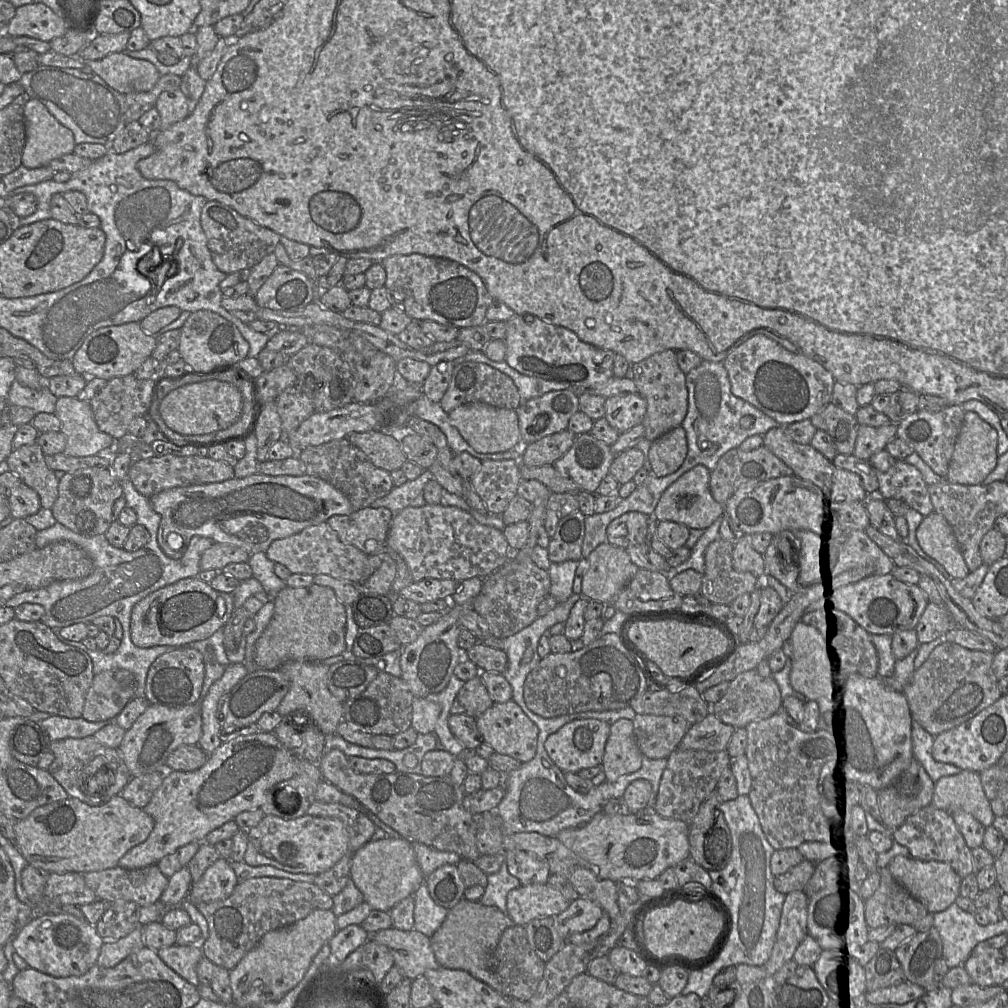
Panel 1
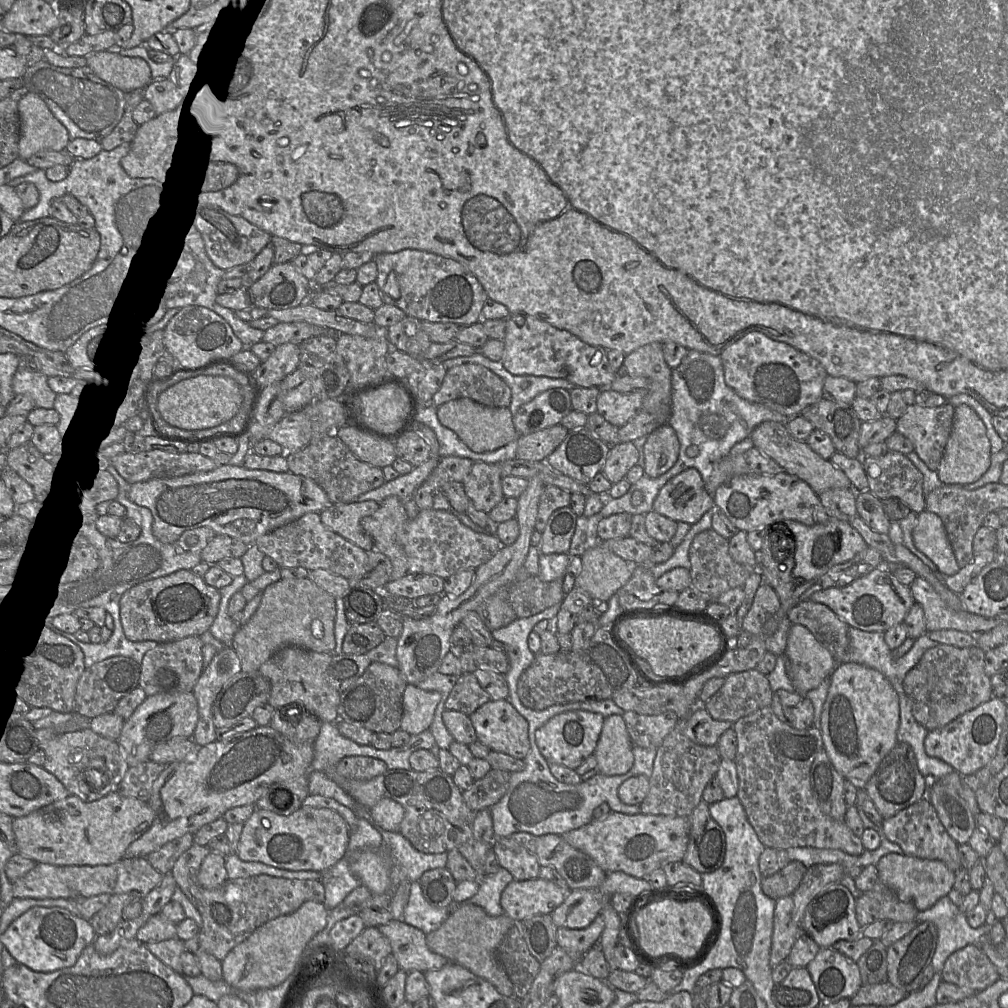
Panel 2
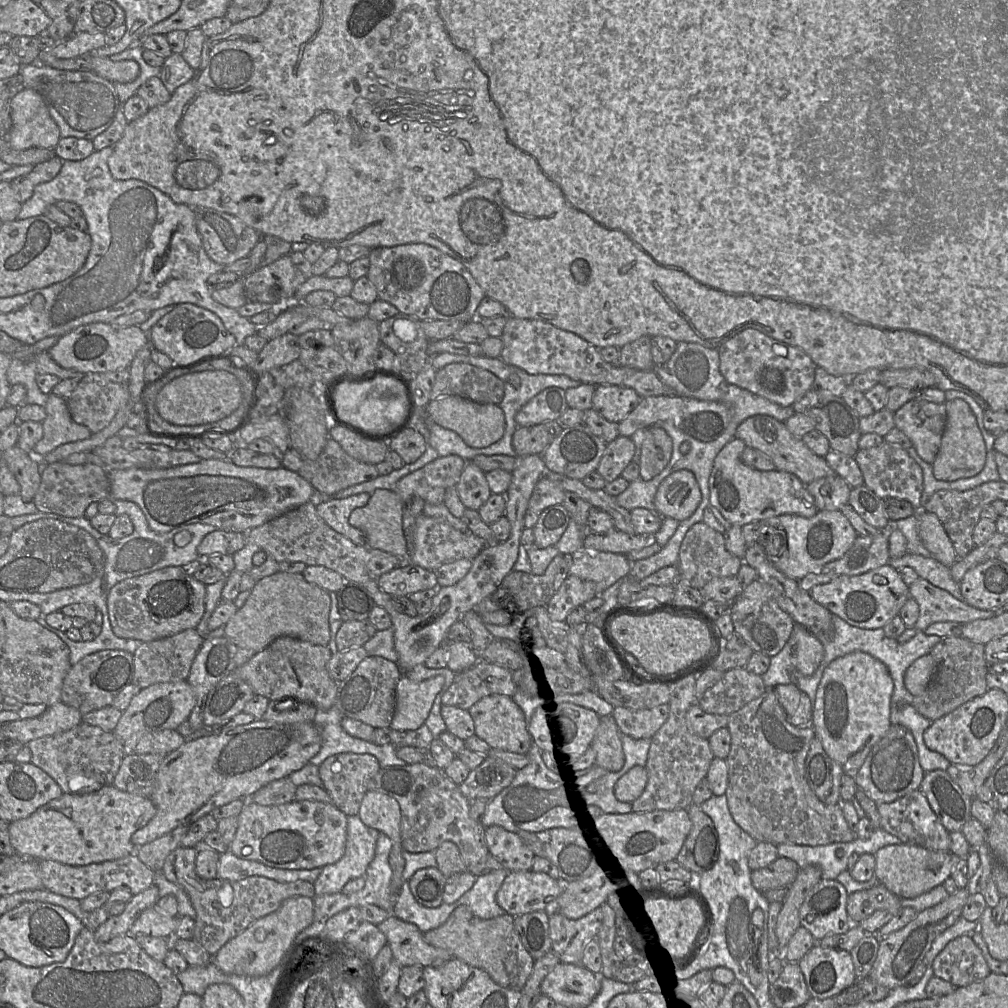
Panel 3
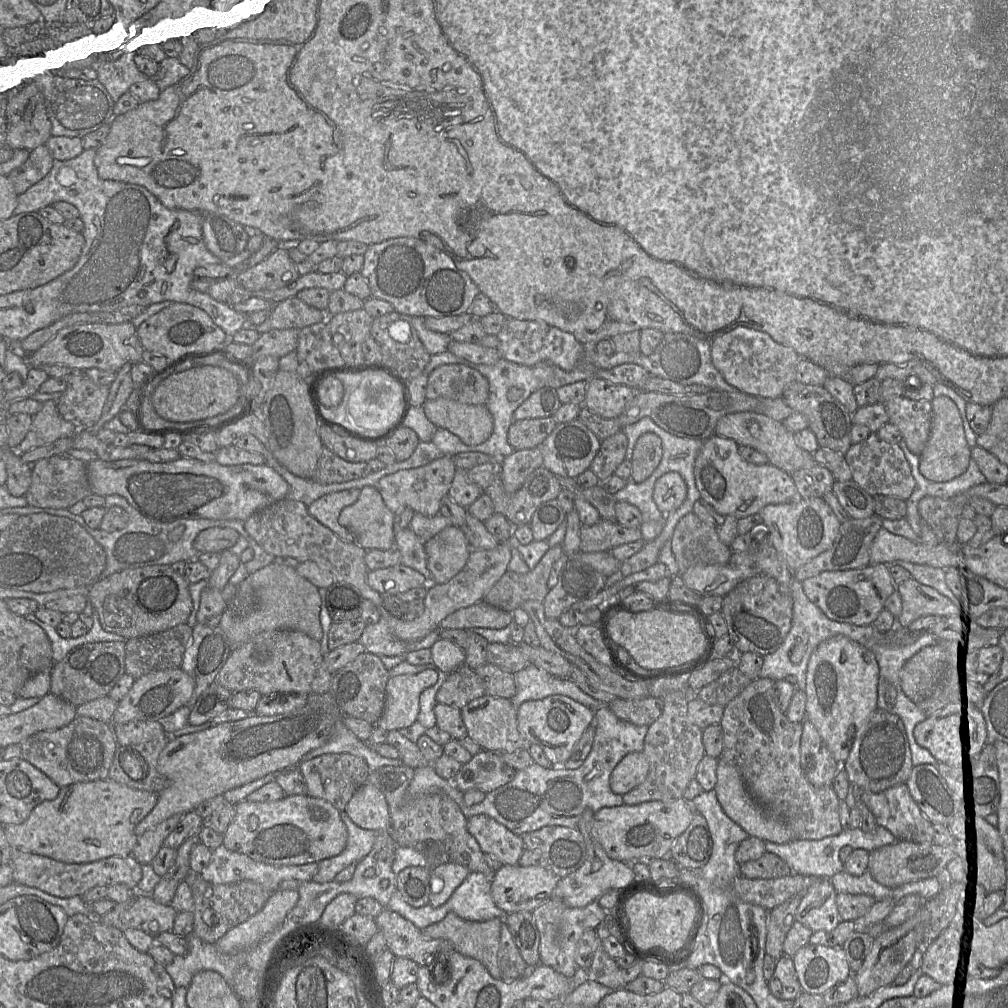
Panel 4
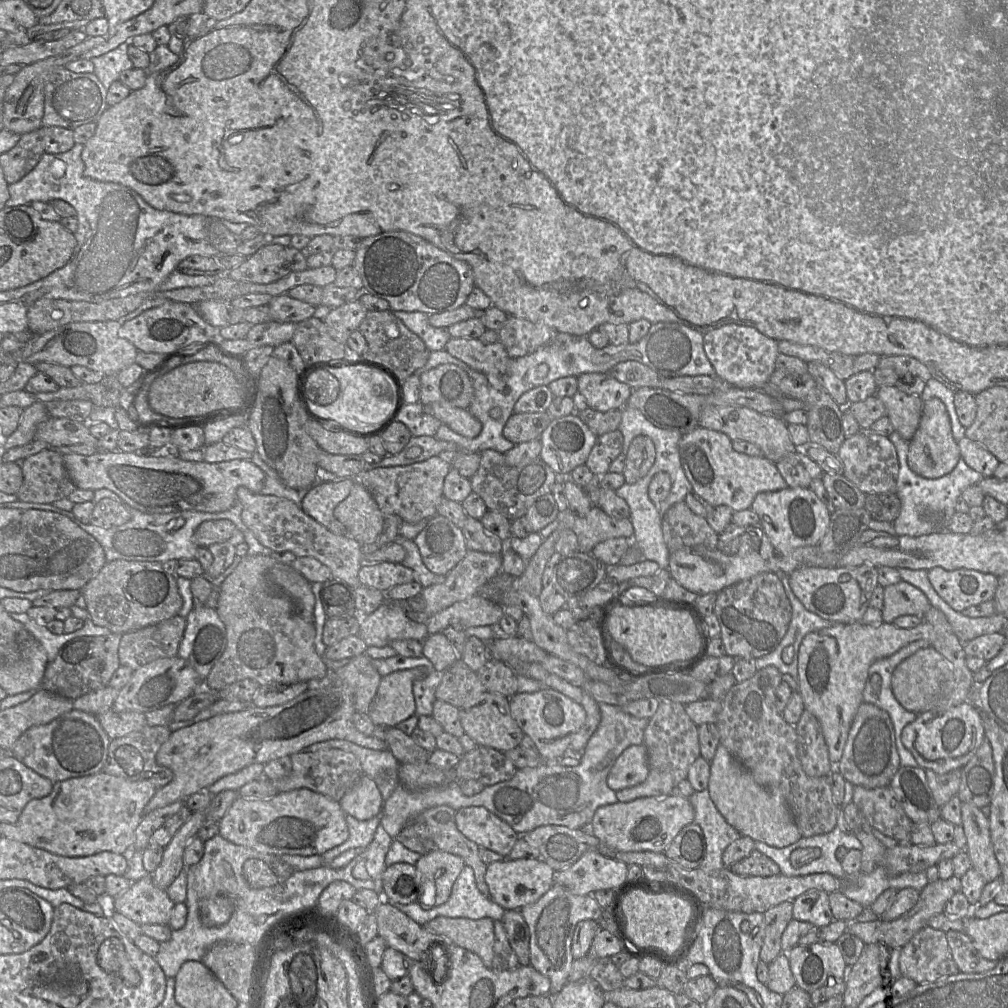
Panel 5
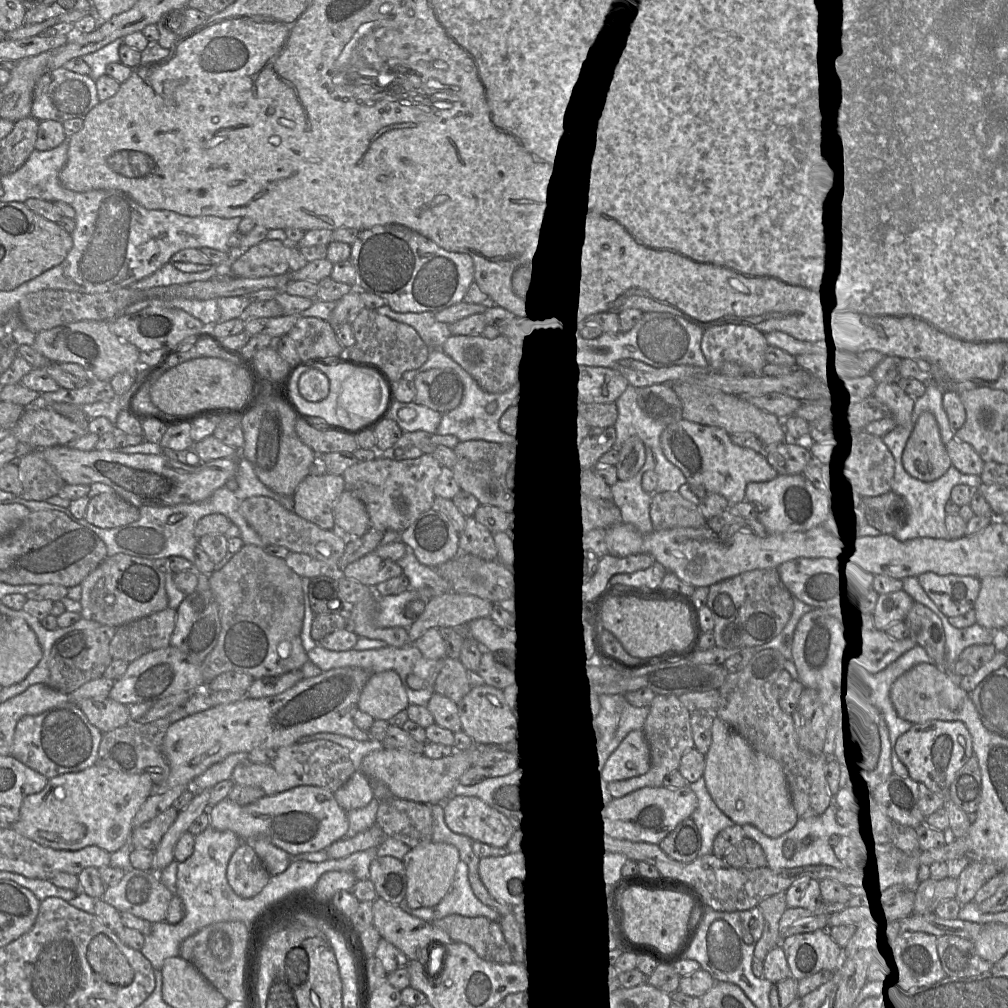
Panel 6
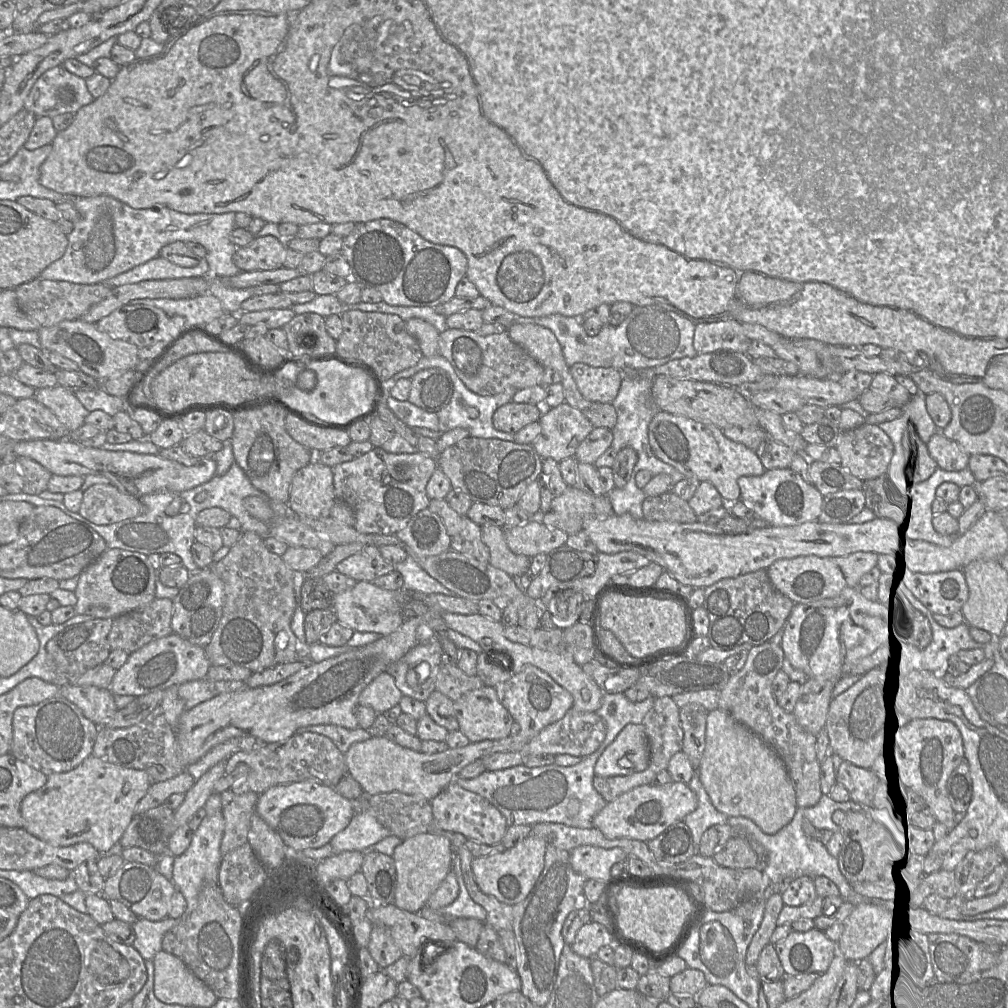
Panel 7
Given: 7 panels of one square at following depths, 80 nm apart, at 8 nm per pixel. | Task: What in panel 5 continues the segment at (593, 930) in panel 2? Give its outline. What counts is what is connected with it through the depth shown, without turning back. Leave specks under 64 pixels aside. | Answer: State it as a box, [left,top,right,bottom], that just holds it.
[520,883,603,995]

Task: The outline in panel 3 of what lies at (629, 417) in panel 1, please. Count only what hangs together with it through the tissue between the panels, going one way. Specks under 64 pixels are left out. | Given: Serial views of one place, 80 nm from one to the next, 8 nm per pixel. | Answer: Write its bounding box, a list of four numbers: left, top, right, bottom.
[592,384,640,424]

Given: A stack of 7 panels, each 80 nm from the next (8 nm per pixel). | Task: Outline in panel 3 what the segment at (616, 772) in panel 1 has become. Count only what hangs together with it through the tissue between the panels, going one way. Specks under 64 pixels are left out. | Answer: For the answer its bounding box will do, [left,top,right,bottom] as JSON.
[592,715,625,772]

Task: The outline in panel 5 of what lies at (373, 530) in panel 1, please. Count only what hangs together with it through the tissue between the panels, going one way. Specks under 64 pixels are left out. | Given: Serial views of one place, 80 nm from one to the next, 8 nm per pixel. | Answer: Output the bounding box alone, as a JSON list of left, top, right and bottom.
[301,478,354,536]

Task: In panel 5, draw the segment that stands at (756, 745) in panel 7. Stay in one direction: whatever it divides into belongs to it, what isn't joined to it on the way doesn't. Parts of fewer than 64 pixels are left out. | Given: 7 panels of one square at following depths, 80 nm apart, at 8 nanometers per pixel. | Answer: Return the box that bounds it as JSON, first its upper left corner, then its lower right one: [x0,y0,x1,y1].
[707,744,802,848]

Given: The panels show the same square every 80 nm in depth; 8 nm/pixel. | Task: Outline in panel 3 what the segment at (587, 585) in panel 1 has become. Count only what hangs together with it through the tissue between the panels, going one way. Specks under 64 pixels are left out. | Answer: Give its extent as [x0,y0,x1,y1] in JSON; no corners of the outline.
[569,551,631,594]

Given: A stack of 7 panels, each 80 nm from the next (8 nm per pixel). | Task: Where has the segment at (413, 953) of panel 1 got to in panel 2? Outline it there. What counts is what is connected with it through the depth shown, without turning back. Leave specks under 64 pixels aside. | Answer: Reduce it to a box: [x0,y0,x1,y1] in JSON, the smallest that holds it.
[378,919,448,973]

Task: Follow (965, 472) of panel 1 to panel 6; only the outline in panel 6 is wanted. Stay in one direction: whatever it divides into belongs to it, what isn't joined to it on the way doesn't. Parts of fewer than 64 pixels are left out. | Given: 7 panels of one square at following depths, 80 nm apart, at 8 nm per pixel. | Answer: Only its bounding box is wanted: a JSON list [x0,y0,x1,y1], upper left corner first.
[902,411,951,482]

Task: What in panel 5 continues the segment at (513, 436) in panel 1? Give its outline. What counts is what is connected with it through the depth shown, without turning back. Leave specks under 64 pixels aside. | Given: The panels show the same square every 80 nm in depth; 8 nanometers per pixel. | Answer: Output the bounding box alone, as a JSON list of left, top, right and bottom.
[424,402,482,438]

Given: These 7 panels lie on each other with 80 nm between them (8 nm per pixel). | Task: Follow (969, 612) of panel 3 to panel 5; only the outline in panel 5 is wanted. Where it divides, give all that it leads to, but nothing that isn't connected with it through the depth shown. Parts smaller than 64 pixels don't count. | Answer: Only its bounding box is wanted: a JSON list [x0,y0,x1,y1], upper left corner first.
[880,579,932,623]

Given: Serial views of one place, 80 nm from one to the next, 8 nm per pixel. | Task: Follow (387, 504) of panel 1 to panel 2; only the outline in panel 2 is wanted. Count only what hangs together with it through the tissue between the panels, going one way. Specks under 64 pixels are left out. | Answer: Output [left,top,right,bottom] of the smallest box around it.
[357,457,439,503]

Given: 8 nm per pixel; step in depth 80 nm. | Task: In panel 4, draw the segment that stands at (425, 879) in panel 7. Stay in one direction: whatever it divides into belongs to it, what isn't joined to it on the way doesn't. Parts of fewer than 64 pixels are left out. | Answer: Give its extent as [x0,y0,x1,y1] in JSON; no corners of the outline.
[429,861,470,908]

